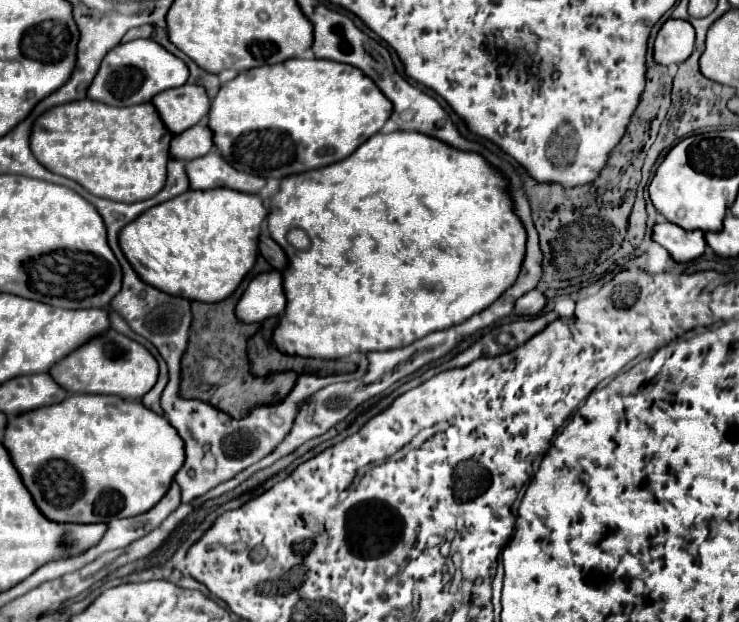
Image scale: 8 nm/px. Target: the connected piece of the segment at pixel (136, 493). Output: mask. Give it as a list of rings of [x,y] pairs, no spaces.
[[[70,394],[56,406],[12,416],[8,418],[2,444],[8,450],[12,464],[16,458],[20,478],[38,510],[48,520],[60,524],[106,524],[112,518],[144,514],[160,502],[160,496],[166,494],[176,470],[184,464],[184,442],[170,422],[148,410],[142,402],[124,400],[120,396]]]

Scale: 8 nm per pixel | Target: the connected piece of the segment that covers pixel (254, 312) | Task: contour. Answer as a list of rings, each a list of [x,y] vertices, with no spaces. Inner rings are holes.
[[[278,270],[262,272],[254,276],[236,304],[236,318],[252,324],[266,318],[280,316],[286,308],[286,296],[282,288],[282,274]]]

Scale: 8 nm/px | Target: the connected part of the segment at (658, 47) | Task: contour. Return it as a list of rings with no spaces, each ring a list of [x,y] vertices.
[[[666,20],[654,40],[654,60],[664,66],[684,62],[694,50],[694,28],[686,20]]]

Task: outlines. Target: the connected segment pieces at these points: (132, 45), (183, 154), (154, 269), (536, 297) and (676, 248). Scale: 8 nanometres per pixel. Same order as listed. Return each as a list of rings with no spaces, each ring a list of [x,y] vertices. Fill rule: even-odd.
[[[132,40],[126,44],[118,44],[104,56],[88,88],[88,98],[110,106],[144,104],[150,102],[158,92],[178,88],[186,84],[186,80],[188,80],[188,66],[180,58],[164,50],[154,40]]]
[[[196,124],[190,130],[176,134],[170,142],[170,158],[174,160],[192,160],[208,154],[214,148],[212,132],[204,124]]]
[[[230,188],[188,190],[124,226],[120,230],[120,248],[148,286],[186,300],[220,302],[252,270],[258,256],[260,224],[266,216],[268,210],[254,194]]]
[[[530,290],[522,298],[514,302],[514,314],[516,316],[534,316],[546,306],[546,296],[540,290]]]
[[[662,222],[654,226],[652,240],[664,246],[676,262],[688,262],[704,254],[706,240],[700,230],[684,230],[672,222]]]

